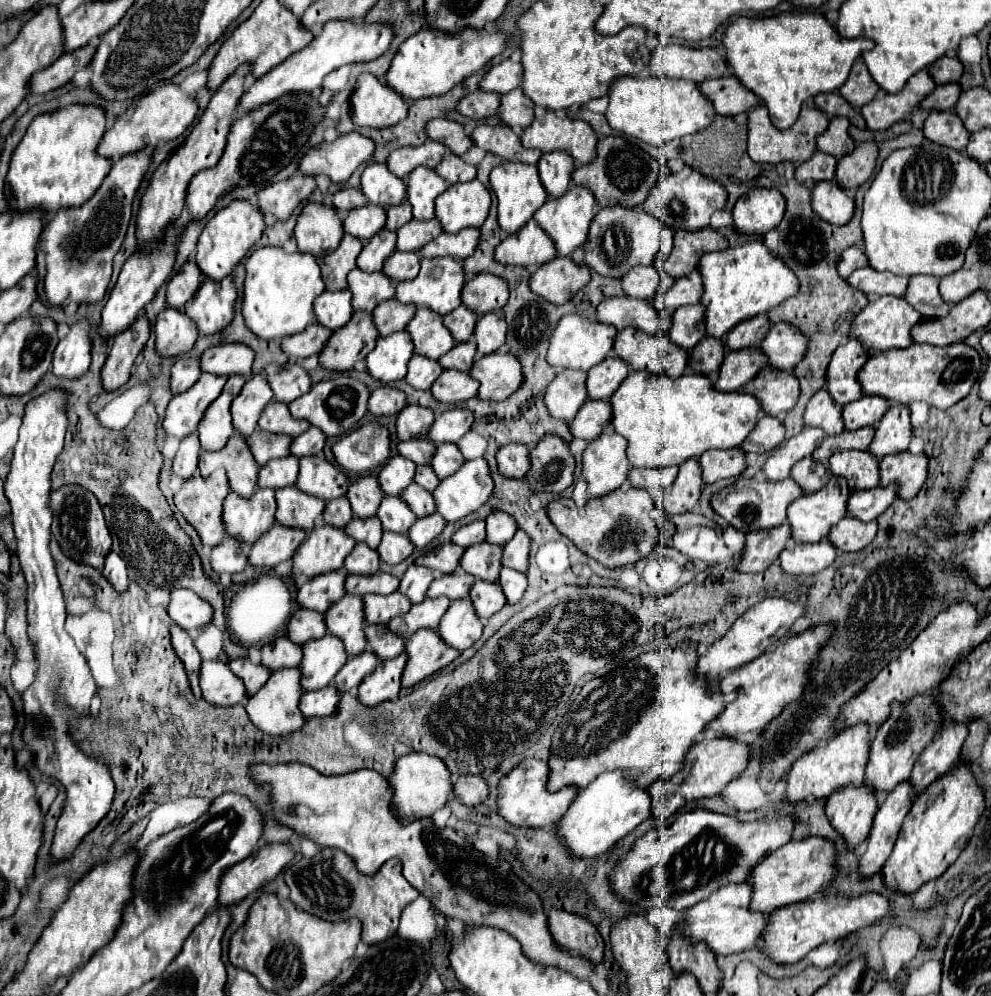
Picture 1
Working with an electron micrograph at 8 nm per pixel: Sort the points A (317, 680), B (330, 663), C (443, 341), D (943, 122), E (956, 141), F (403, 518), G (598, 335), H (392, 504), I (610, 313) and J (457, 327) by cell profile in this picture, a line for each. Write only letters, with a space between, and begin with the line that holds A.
A B
C
D E
F H
G
I
J

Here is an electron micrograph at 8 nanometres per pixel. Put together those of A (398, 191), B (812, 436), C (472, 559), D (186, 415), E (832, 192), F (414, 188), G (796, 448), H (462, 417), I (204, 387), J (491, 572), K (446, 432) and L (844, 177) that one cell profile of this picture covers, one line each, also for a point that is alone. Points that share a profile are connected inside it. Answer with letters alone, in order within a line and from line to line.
A
B G
C J
D I
E
F
H K
L

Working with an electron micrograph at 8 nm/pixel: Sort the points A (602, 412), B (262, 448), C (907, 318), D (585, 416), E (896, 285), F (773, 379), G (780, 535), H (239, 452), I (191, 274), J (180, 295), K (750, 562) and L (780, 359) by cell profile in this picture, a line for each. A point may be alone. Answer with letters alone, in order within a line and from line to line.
A D
B
C
E
F
G K
H
I J
L

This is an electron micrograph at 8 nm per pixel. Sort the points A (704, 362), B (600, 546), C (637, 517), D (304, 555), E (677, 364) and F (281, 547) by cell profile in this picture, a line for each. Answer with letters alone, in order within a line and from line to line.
A
B C
D
E
F

